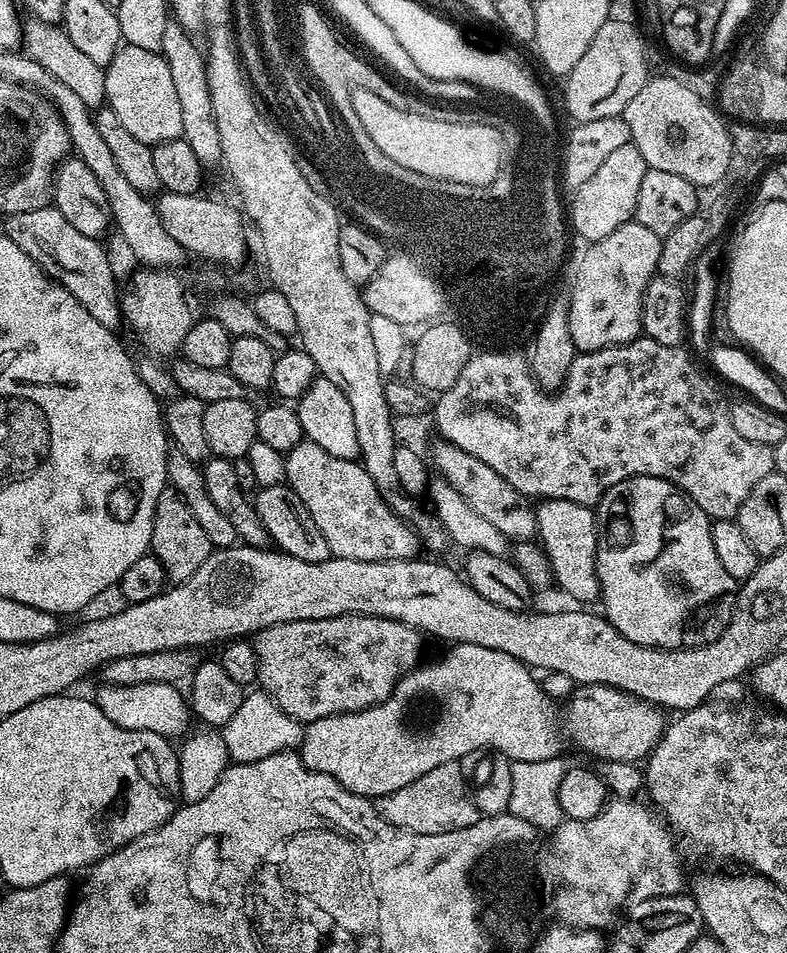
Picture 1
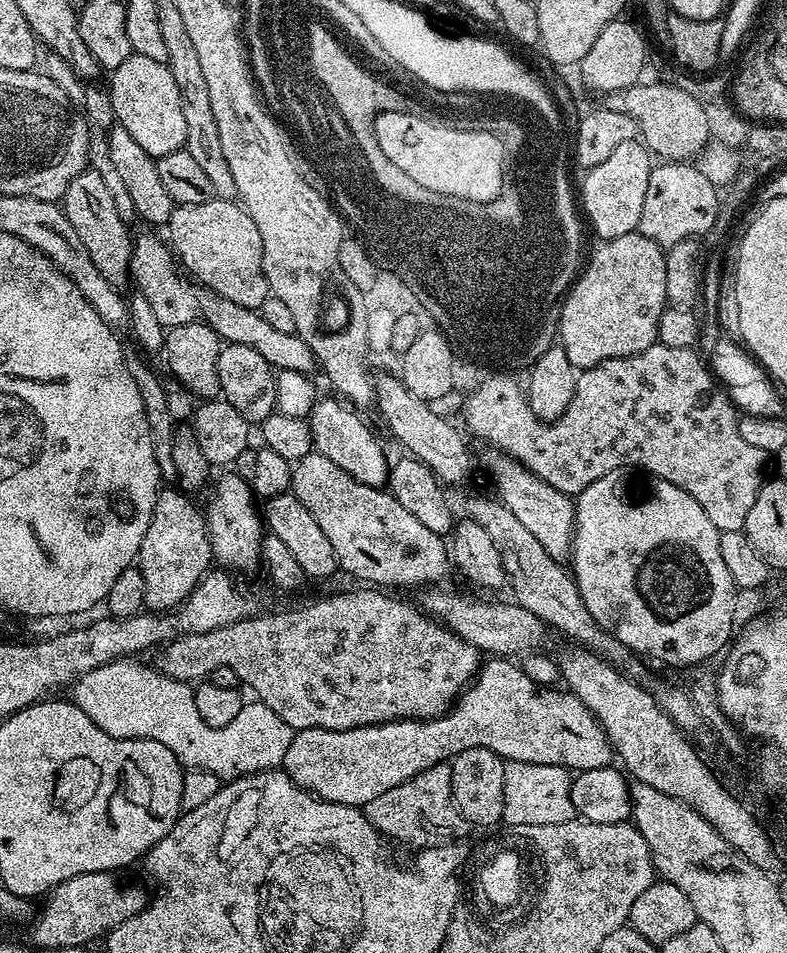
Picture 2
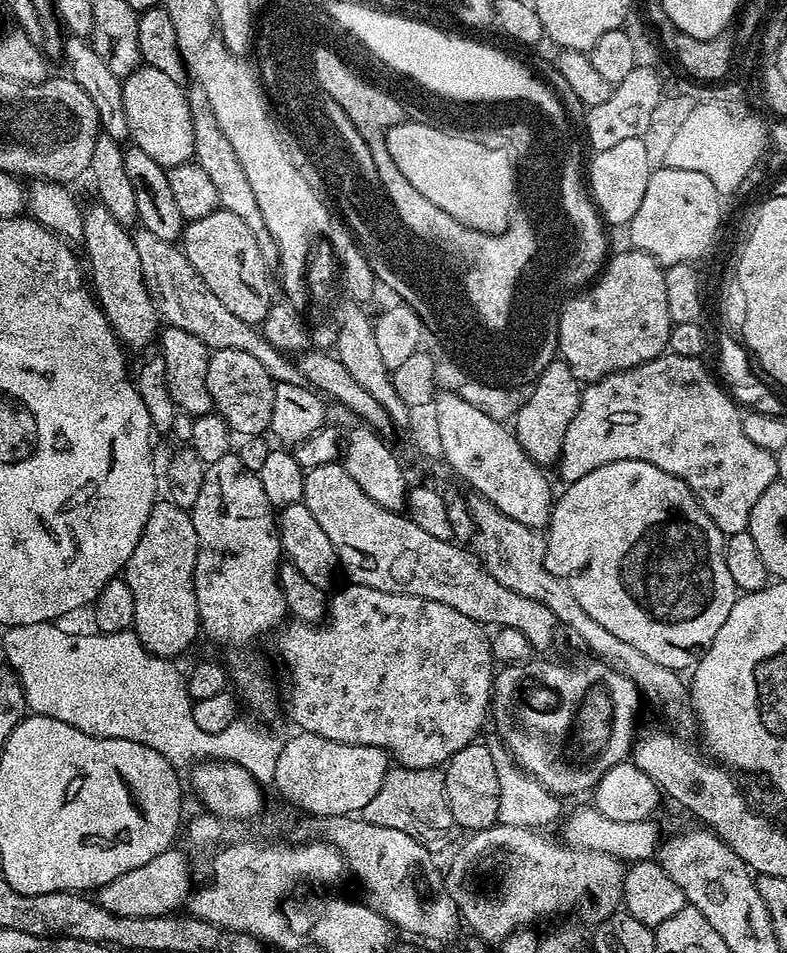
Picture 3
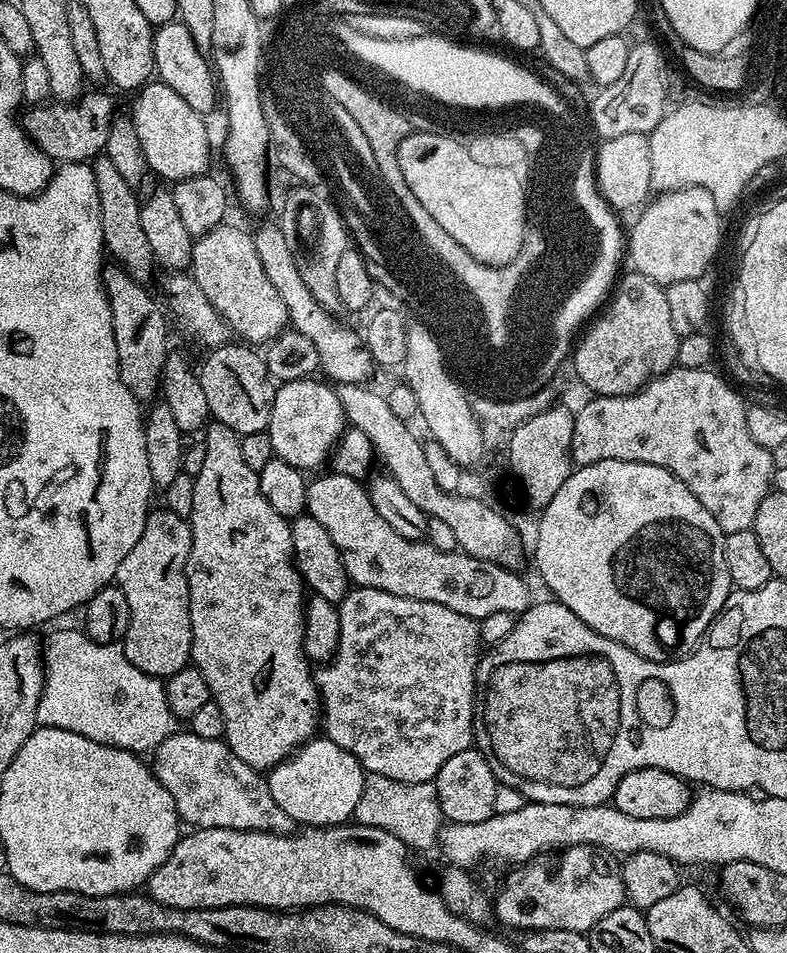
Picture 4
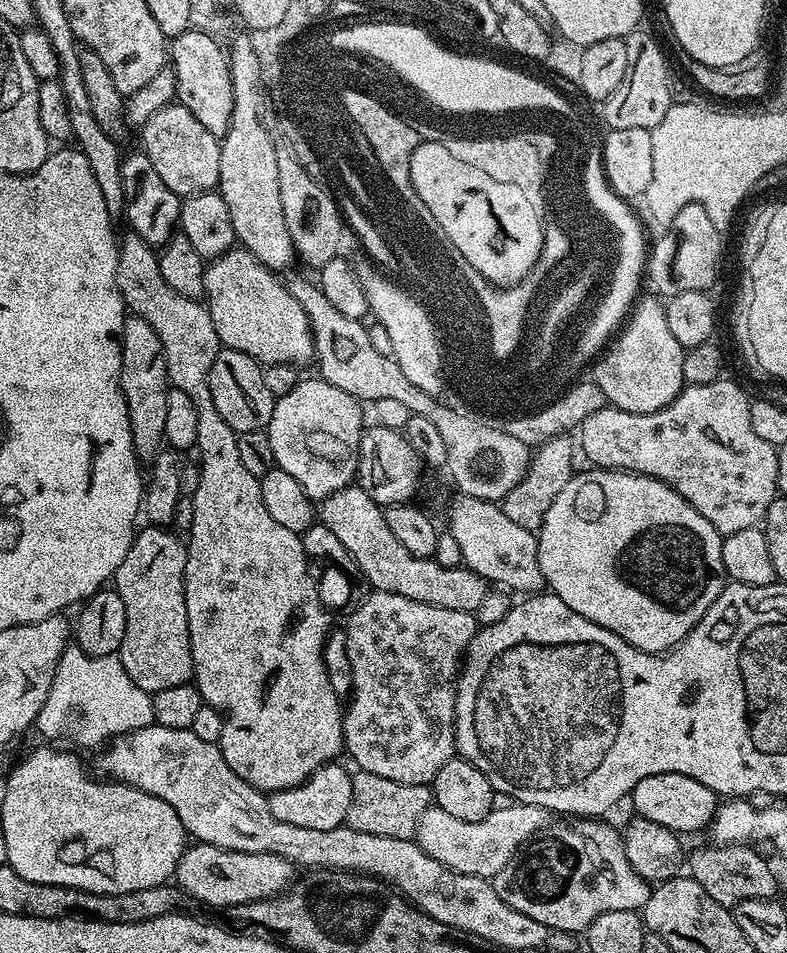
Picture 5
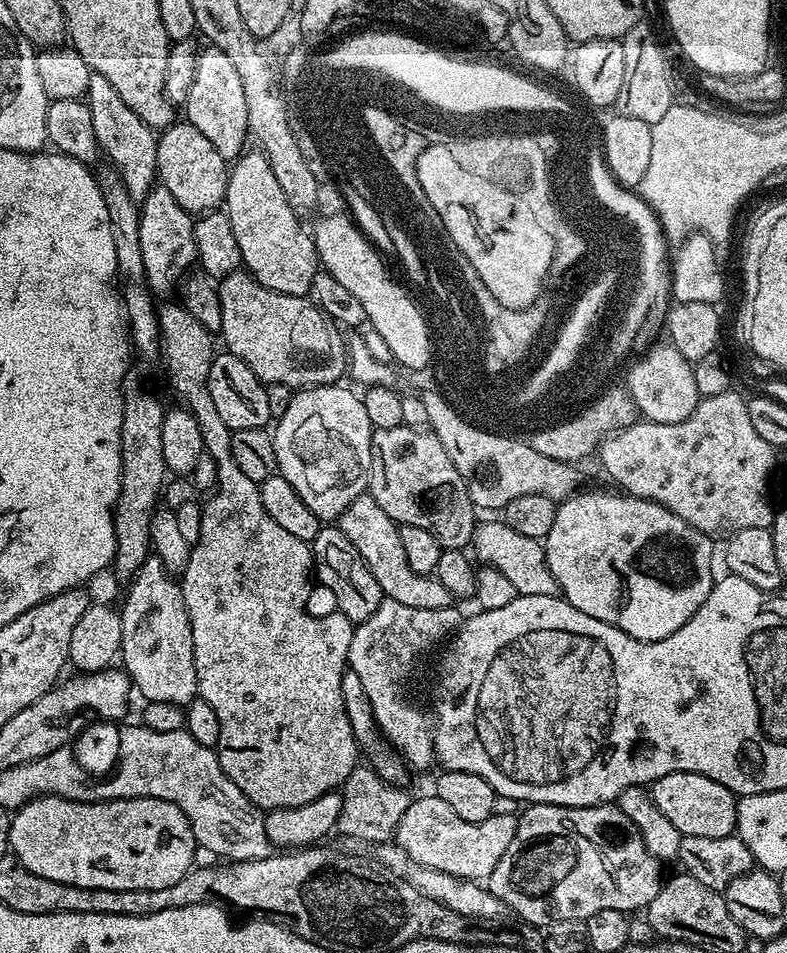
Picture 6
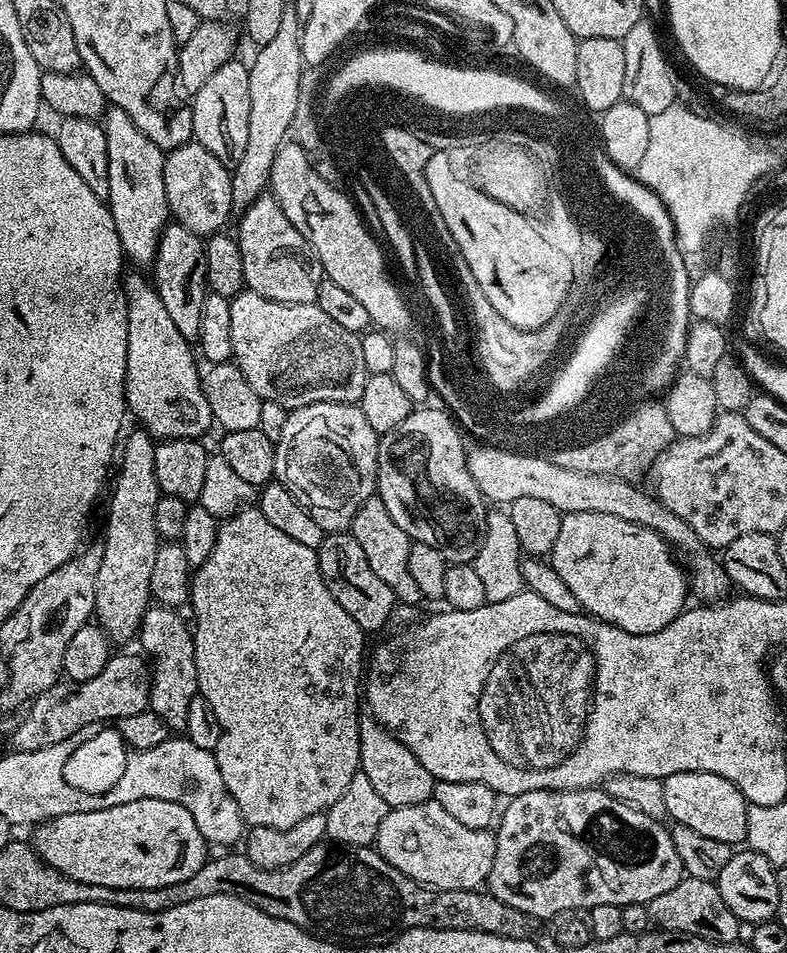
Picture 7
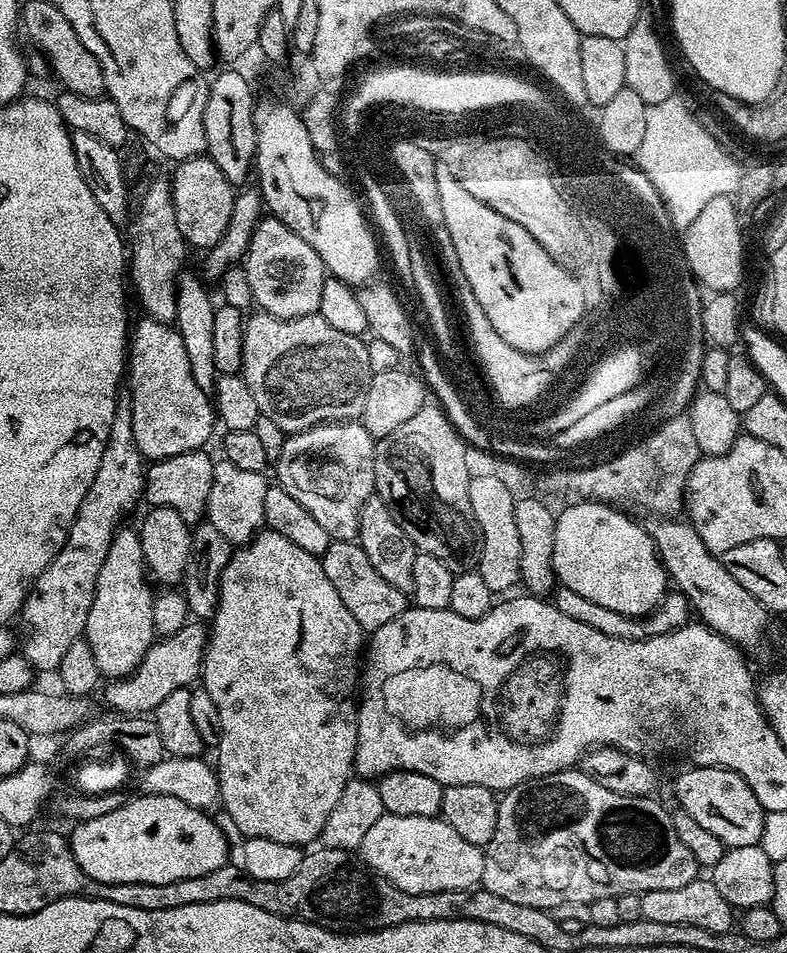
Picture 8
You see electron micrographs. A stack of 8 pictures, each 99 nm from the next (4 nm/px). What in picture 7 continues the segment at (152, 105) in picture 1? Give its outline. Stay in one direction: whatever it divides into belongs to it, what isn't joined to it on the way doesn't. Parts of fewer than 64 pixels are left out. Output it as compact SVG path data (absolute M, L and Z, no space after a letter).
M189 142L171 149L164 158L164 181L171 219L186 226L186 230L207 238L221 231L228 219L233 219L232 173L229 165L218 162L206 146Z

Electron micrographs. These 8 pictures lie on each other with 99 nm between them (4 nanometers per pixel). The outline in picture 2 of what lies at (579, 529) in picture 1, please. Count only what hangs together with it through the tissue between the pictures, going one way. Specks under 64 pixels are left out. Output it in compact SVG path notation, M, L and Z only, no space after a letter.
M495 450L489 453L488 472L492 475L492 484L496 487L495 495L499 502L538 538L539 545L550 557L559 562L567 561L572 555L576 534L576 506L573 497L562 490L554 490L550 482L542 482L542 478L538 478L529 468L504 453Z

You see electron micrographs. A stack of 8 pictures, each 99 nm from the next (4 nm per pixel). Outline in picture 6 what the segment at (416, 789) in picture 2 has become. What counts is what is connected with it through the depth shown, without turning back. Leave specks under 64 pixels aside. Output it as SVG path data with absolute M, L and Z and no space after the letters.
M357 766L344 779L339 789L342 798L342 814L338 814L336 828L344 836L352 840L361 840L364 844L375 846L391 841L396 835L398 822L402 822L402 814L413 802L408 796L409 789L399 784L391 784L383 780L371 766Z

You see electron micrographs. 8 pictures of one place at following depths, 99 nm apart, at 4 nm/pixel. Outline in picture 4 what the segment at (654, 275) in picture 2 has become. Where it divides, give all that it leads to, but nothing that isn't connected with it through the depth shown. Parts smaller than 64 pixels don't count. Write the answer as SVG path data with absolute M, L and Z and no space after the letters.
M641 272L629 273L619 277L606 310L585 327L570 357L577 378L597 396L629 396L676 364L680 337L670 326L664 288Z

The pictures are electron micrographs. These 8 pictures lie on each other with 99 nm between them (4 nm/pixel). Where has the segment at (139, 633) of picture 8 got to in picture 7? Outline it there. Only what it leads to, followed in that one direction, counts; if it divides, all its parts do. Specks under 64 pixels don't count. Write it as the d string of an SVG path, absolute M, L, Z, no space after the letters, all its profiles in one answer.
M133 428L129 436L127 433L123 437L118 448L118 467L114 472L116 485L108 500L102 562L98 566L94 616L112 642L128 640L131 636L133 639L139 633L140 619L152 600L150 574L154 571L154 554L162 543L162 537L157 534L154 526L154 509L158 507L162 495L158 478L154 478L154 450L157 441L143 428Z

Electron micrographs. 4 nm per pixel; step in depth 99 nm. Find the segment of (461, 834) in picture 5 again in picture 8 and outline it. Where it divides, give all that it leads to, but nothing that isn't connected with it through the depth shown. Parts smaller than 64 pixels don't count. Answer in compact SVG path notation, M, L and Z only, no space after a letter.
M385 814L362 838L359 855L373 872L384 876L406 894L469 891L482 881L484 848L461 838L440 816Z

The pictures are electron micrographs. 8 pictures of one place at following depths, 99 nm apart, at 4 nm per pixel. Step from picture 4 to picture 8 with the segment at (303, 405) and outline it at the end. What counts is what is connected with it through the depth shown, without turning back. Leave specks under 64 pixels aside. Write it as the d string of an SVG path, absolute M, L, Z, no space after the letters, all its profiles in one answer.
M338 420L316 424L285 439L274 461L275 483L284 488L286 494L294 494L333 540L356 540L360 534L358 518L362 506L366 506L366 498L376 491L375 457L376 441L363 423Z

